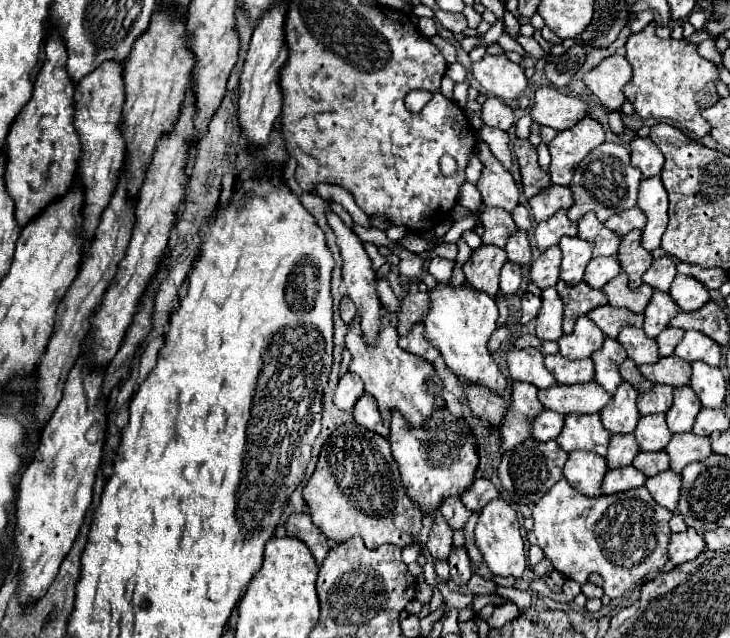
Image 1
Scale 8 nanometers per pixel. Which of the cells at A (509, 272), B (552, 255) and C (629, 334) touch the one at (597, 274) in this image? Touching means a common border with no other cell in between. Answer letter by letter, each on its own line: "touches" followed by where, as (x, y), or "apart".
A: apart
B: apart
C: apart

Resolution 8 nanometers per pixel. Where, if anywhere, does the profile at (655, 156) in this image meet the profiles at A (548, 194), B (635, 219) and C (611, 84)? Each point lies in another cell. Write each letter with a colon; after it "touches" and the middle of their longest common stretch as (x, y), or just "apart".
A: apart
B: apart
C: apart

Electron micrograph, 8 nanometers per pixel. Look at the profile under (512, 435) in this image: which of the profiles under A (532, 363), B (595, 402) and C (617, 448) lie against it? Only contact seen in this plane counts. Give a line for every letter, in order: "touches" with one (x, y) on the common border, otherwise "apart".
A: touches (527, 382)
B: touches (539, 400)
C: apart

